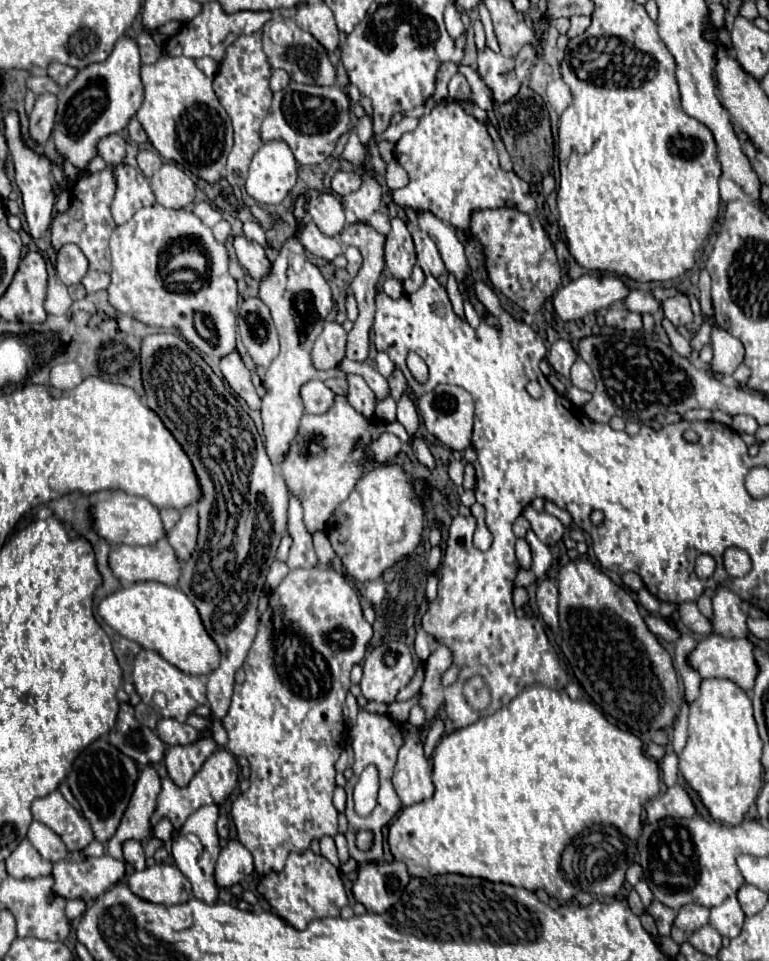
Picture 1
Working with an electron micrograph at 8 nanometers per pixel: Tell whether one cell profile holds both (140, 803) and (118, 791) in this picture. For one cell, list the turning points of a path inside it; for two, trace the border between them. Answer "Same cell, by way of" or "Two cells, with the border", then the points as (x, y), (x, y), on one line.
Two cells, with the border (106, 845), (115, 835), (123, 819), (123, 814), (135, 791), (135, 784), (139, 779), (141, 768)

